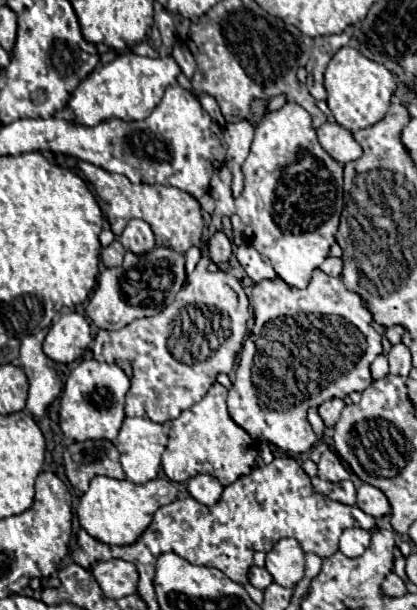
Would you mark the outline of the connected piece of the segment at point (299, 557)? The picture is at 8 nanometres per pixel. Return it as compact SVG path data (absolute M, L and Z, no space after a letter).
M282 538L274 544L274 548L266 554L266 570L274 576L274 582L284 588L294 588L296 582L304 576L304 550L294 538Z

